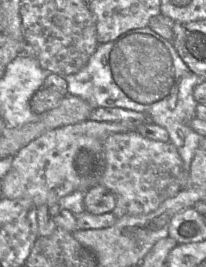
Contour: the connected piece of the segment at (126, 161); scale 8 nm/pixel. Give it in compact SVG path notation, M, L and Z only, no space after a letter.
M136 131L113 133L104 140L106 166L98 178L97 185L111 190L116 197L116 205L112 213L117 217L125 215L142 215L155 211L162 202L173 197L188 184L188 173L185 172L183 161L175 145L143 137Z

